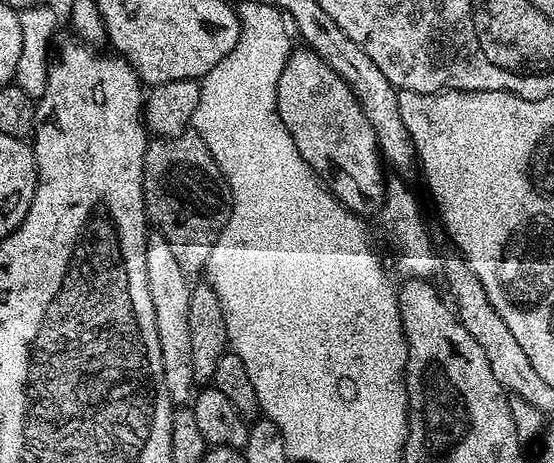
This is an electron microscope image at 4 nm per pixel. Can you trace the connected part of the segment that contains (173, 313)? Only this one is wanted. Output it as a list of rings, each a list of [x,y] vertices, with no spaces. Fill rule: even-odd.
[[[156,231],[150,232],[147,239],[147,289],[151,291],[151,305],[155,307],[155,331],[159,331],[163,383],[167,383],[167,395],[173,400],[174,406],[188,406],[195,393],[195,370],[191,364],[191,323],[187,323],[193,294],[191,277],[183,271],[183,267],[179,267],[167,239]]]

